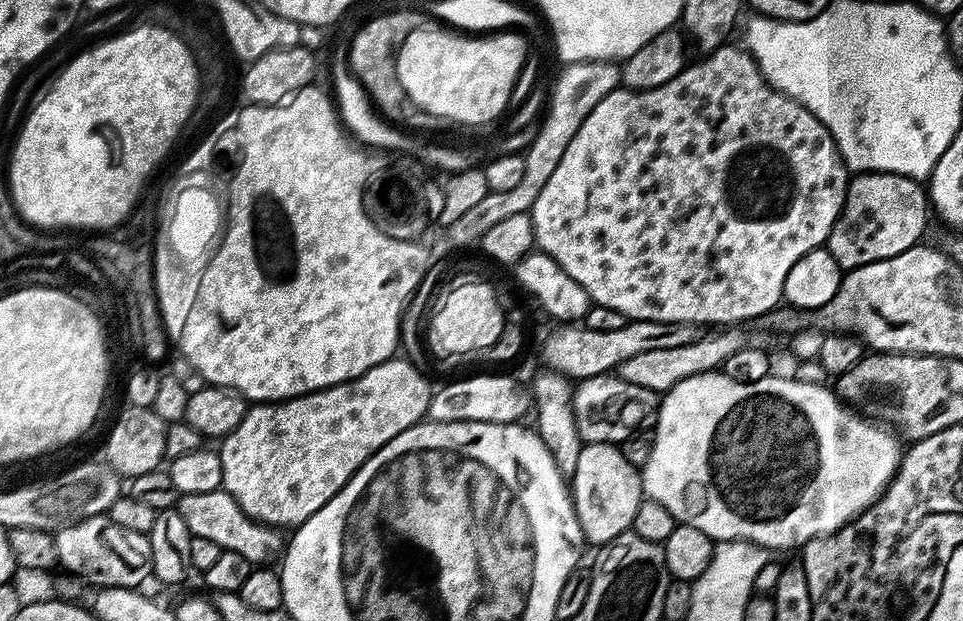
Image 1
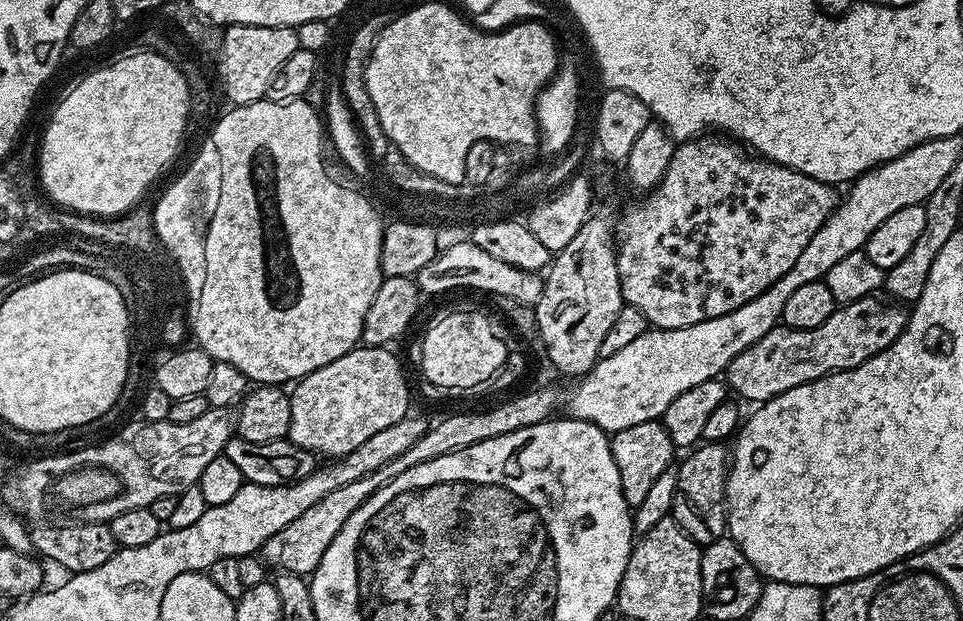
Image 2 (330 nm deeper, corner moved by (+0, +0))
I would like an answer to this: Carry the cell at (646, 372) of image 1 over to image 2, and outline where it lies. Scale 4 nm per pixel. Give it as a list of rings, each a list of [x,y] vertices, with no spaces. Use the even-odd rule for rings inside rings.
[[[870,295],[855,300],[853,304],[837,307],[836,312],[814,330],[783,326],[772,328],[770,334],[758,338],[754,346],[742,350],[738,358],[729,362],[726,369],[727,387],[735,395],[737,392],[741,401],[763,402],[832,372],[862,366],[862,362],[874,358],[874,354],[886,350],[895,342],[898,334],[902,334],[907,326],[910,315],[903,303],[892,302],[888,305],[876,299],[880,298]]]

